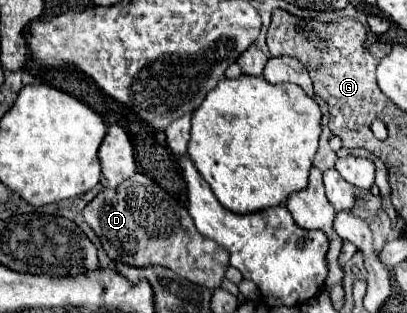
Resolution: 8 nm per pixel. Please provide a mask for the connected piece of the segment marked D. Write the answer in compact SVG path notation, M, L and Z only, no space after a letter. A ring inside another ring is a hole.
M142 173L132 175L130 179L120 183L116 189L100 191L84 207L84 219L94 229L94 233L100 237L100 243L102 243L106 255L114 263L130 263L134 267L164 265L164 267L170 267L174 273L182 275L184 279L190 279L190 281L194 281L198 285L210 287L210 289L218 289L220 287L220 281L222 281L222 277L226 273L226 267L230 265L228 251L224 247L220 247L218 243L202 237L196 231L186 207L182 207L172 195L168 195L162 187L158 187L154 181L150 181Z

